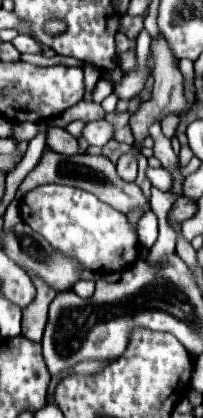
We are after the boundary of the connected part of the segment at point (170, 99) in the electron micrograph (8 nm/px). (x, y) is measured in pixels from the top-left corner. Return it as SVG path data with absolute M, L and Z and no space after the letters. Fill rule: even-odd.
M159 36L151 42L151 52L153 52L153 60L155 60L155 68L153 68L153 98L149 102L145 102L141 106L141 110L129 120L131 128L133 128L133 136L135 136L135 144L139 144L145 136L147 136L147 128L153 120L163 118L165 114L183 114L187 110L185 104L185 96L183 96L183 76L181 70L177 68L177 58L173 56L173 52L169 52L169 42L165 40L165 36Z

